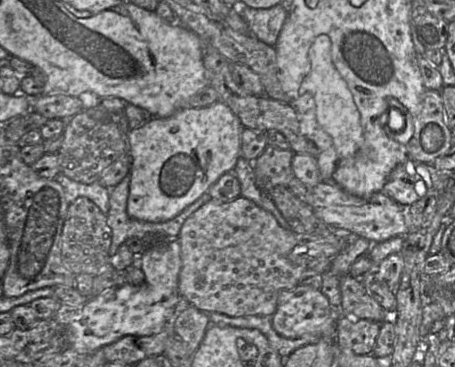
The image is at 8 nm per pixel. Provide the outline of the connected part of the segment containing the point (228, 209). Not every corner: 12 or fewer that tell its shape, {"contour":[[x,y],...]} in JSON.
{"contour":[[245,197],[177,237],[180,296],[271,317],[307,269],[295,234]]}

